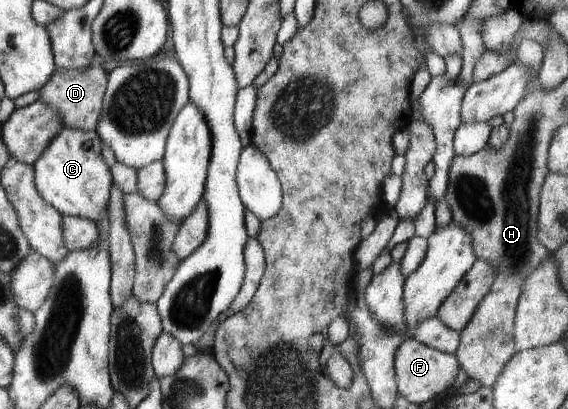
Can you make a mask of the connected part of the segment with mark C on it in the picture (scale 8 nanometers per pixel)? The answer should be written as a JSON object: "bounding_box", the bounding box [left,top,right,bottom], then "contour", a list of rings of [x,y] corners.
{"bounding_box":[33,129,113,223],"contour":[[[62,129],[33,165],[34,185],[38,195],[68,217],[88,219],[96,223],[110,203],[110,191],[113,187],[110,167],[101,153],[102,145],[95,132]]]}

